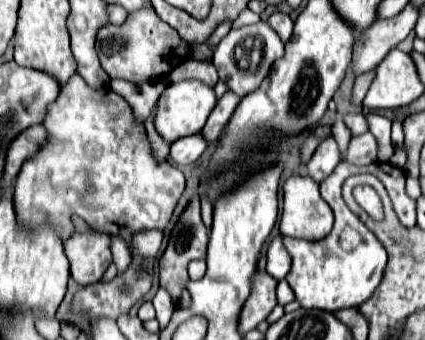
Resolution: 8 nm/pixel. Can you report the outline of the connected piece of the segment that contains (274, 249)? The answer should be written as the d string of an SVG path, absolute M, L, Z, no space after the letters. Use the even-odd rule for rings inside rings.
M275 236L267 248L267 272L281 280L287 276L287 272L291 270L291 256L289 252L285 250L283 242L281 242L281 236Z

